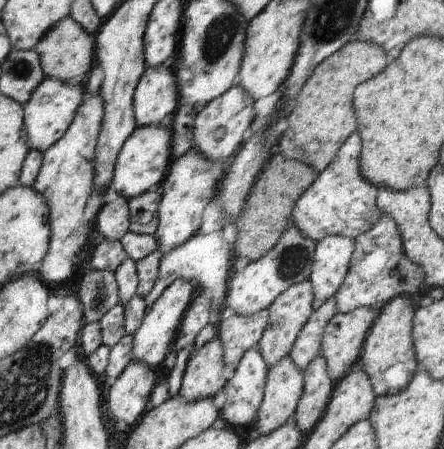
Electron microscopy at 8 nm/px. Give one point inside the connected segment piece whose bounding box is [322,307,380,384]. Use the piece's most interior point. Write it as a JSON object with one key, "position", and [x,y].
{"position":[344,340]}

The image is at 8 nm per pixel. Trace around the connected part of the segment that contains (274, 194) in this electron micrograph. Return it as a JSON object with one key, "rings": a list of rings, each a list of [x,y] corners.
{"rings":[[[281,158],[270,160],[256,178],[251,192],[245,201],[243,212],[234,224],[238,229],[234,246],[235,258],[248,258],[258,261],[277,246],[284,232],[291,227],[291,218],[296,202],[315,183],[319,173],[301,161],[287,161]]]}

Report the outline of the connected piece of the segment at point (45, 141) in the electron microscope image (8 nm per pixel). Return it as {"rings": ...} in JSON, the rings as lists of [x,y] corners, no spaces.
{"rings":[[[46,77],[40,87],[32,94],[32,99],[24,104],[27,139],[31,150],[22,168],[21,185],[34,186],[44,161],[44,152],[48,151],[56,142],[59,142],[65,136],[69,127],[72,126],[77,111],[84,102],[85,93],[86,89],[79,83]]]}

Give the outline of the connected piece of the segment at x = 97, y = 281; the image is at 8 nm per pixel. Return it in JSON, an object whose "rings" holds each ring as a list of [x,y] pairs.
{"rings":[[[93,268],[83,277],[79,299],[84,306],[84,324],[100,322],[121,302],[116,273]]]}

